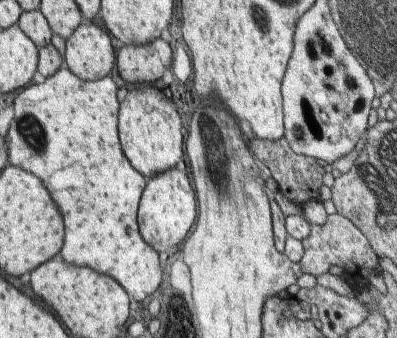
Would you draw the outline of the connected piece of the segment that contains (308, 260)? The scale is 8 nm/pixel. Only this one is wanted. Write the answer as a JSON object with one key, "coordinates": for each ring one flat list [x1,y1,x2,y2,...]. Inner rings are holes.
{"coordinates":[[280,191,275,193,274,199,286,217,289,215,301,215,311,226,309,235,302,239,304,254,299,263,301,269,303,269,303,274,309,273,309,275,319,277,319,275,329,273,331,265,338,265,347,273,351,273,351,275,359,275,359,279,367,279,371,269,377,270,377,265,379,265,378,255,375,255,375,252,371,249,365,234,360,229,357,229,349,219,336,213,328,215,327,221,324,221,323,224,311,223,307,219,304,209,287,199]]}

